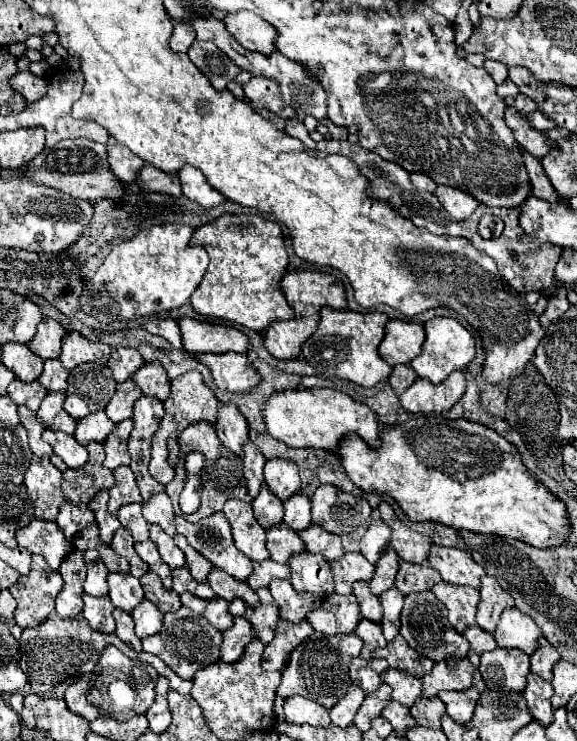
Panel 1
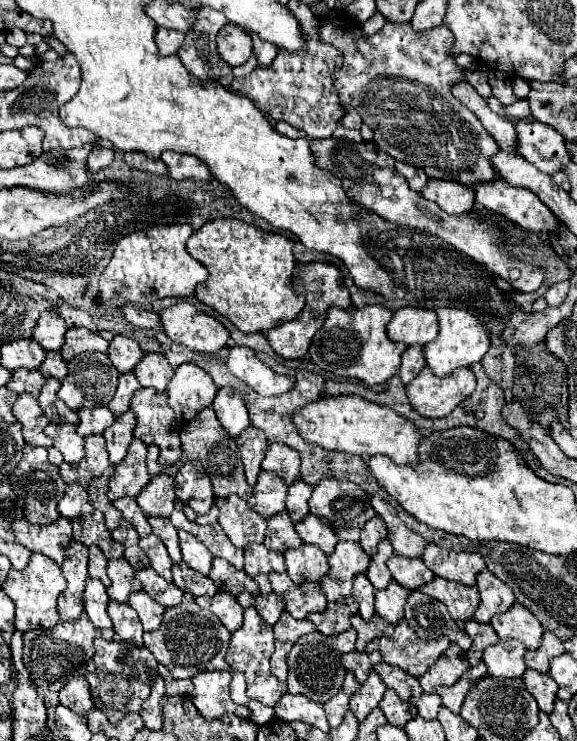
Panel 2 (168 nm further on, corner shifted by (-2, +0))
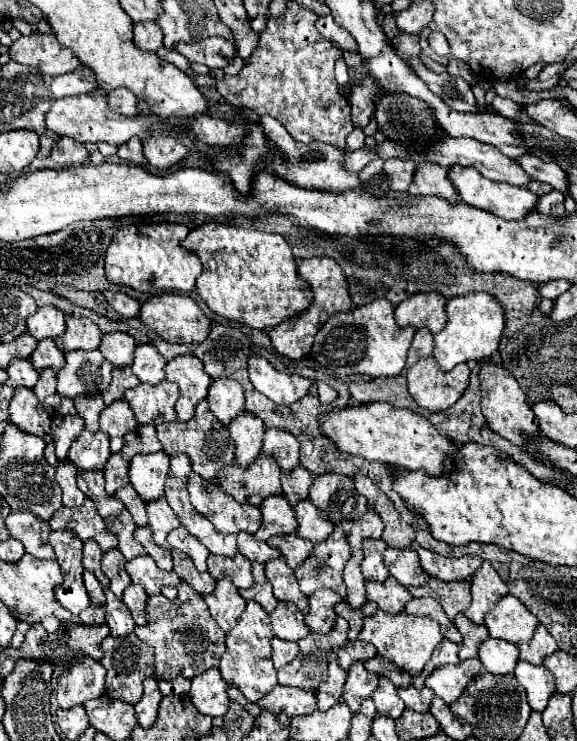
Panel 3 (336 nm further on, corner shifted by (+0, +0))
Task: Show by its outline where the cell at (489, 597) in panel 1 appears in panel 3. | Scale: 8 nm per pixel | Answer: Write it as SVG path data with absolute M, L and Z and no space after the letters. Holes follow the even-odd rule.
M484 561L482 567L474 573L470 585L472 585L472 605L470 609L466 609L464 615L474 623L484 623L484 615L504 595L508 595L508 587L488 561Z

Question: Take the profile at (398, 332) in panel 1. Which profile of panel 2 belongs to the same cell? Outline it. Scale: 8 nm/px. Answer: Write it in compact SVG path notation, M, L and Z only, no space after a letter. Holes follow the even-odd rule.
M404 307L398 309L388 323L388 337L406 345L428 345L438 337L438 317L434 309Z

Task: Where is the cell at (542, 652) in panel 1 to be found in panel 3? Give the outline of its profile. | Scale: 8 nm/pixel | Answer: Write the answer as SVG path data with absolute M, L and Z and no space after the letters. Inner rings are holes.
M538 625L532 641L528 641L526 645L518 645L518 647L520 647L520 659L528 661L532 665L542 665L542 659L546 655L558 651L554 637L548 633L548 629L544 625Z

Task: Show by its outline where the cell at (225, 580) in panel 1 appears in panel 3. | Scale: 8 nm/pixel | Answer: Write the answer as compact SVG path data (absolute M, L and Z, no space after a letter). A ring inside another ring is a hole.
M240 553L236 557L210 555L208 571L214 579L230 577L238 589L250 589L250 585L254 585L254 577L250 573L250 561L246 561Z

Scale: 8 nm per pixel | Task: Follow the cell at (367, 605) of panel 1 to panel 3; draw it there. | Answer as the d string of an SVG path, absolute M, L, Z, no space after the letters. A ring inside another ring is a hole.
M352 549L352 557L350 557L350 561L346 563L346 569L344 569L344 583L348 587L346 601L356 611L362 609L364 603L366 603L366 579L364 579L364 575L360 571L362 557L364 557L362 551Z

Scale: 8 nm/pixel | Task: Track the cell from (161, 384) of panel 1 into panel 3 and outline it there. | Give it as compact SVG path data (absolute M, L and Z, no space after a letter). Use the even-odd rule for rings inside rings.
M152 345L136 347L132 371L142 383L158 385L160 381L164 381L164 365L166 365L166 359L156 351L156 347Z

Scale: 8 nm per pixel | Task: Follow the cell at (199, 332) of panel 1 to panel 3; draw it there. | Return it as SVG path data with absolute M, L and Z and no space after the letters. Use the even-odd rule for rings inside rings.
M166 293L148 299L140 319L168 343L202 343L210 333L210 319L186 295Z

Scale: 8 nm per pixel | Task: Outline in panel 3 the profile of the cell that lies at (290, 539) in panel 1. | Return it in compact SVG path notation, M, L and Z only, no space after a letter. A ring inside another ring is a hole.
M268 497L262 501L262 527L254 537L258 541L268 541L270 537L288 537L296 533L296 517L292 505L282 497Z

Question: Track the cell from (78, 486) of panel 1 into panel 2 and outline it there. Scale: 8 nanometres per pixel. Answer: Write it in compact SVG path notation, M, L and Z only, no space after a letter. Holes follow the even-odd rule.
M88 435L86 437L86 455L80 463L70 465L62 463L60 465L60 475L66 483L78 481L82 487L90 485L90 479L96 475L112 477L114 465L108 461L106 453L106 441L102 435Z

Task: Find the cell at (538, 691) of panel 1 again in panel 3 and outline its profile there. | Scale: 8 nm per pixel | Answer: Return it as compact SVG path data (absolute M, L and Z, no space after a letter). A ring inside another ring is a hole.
M518 661L516 669L514 669L514 677L526 689L530 707L534 711L542 713L548 705L550 695L556 691L554 689L554 675L546 667L536 667L526 661Z

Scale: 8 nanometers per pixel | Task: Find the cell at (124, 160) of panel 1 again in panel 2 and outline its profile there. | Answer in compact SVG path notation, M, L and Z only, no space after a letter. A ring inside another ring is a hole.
M94 145L94 149L88 153L88 169L92 171L100 171L104 167L108 167L114 159L114 151L112 149L104 149L100 145Z

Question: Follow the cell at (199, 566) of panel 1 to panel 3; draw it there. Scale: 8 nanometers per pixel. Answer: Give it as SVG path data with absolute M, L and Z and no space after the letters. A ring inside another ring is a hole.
M184 527L182 529L174 529L174 533L170 533L170 545L172 549L178 549L182 553L186 553L194 565L200 569L200 571L206 571L206 559L208 559L208 549L194 537L190 535Z

